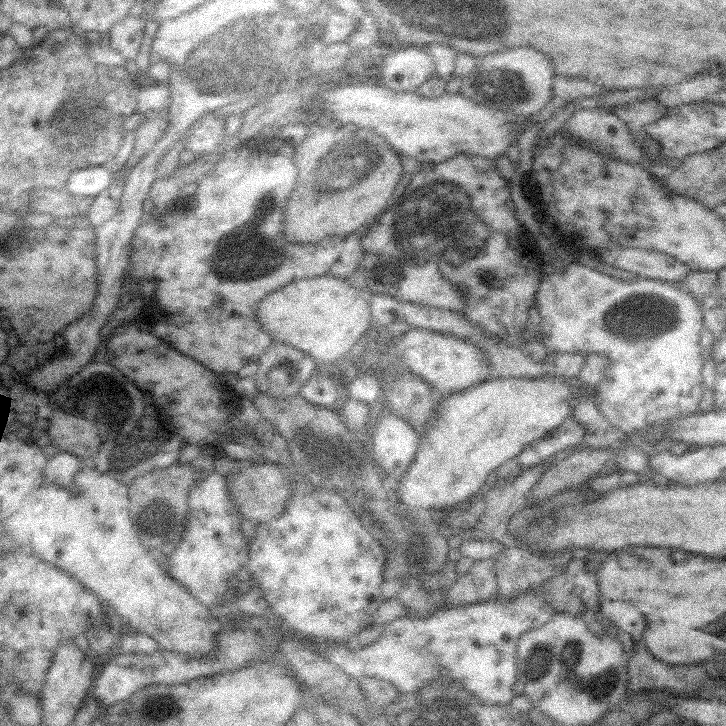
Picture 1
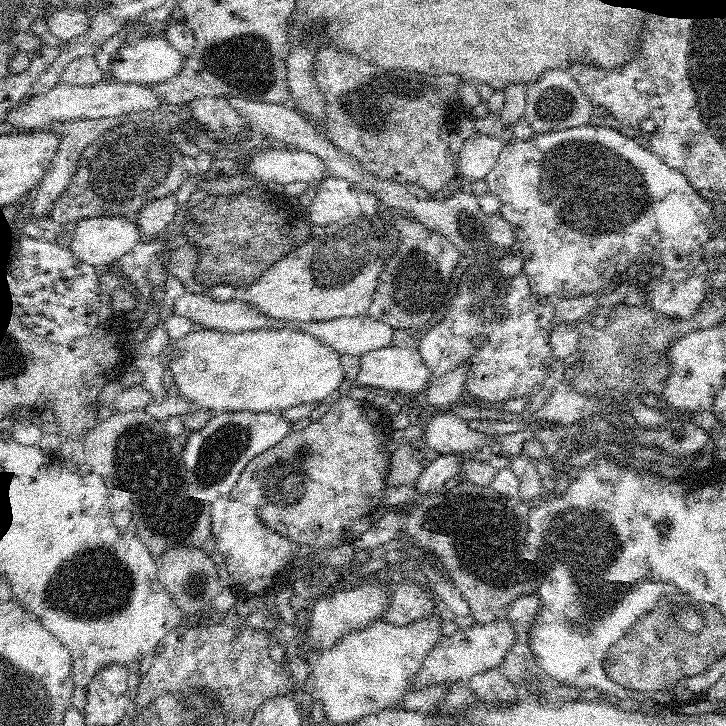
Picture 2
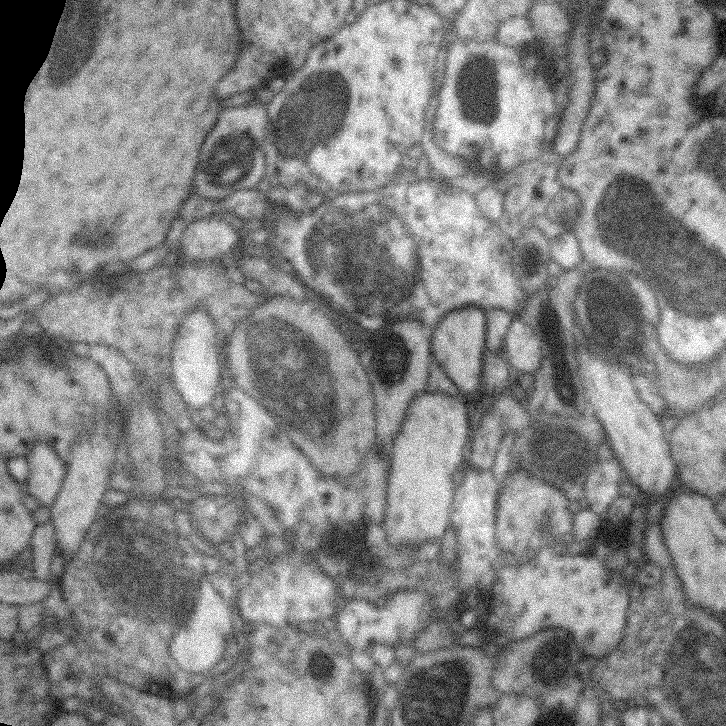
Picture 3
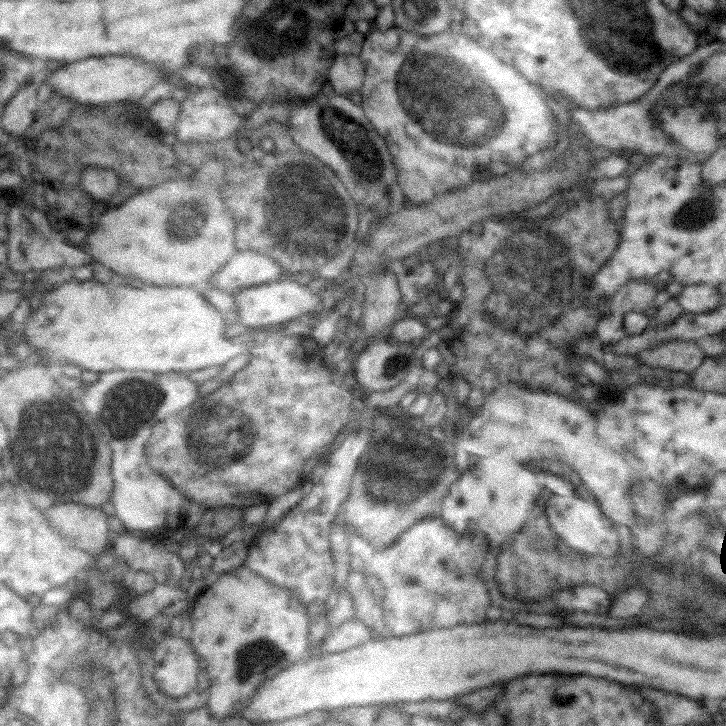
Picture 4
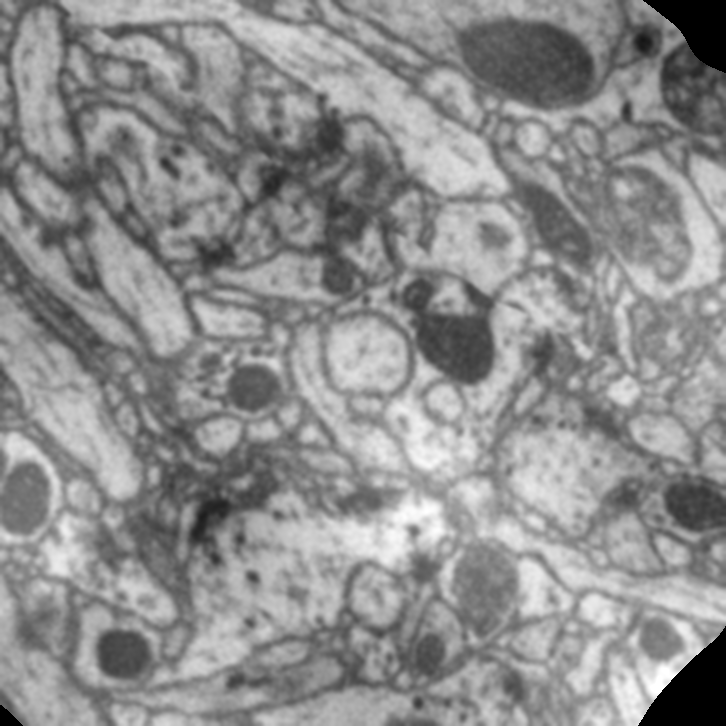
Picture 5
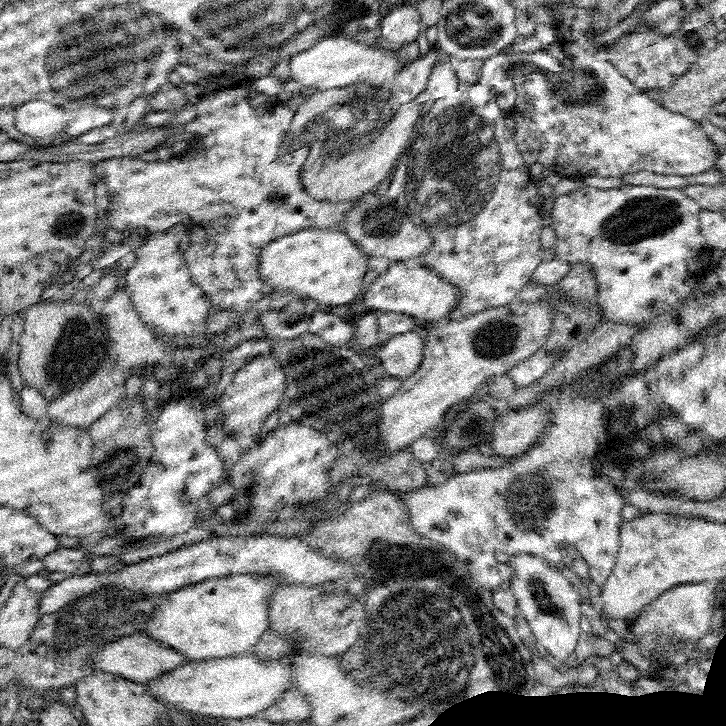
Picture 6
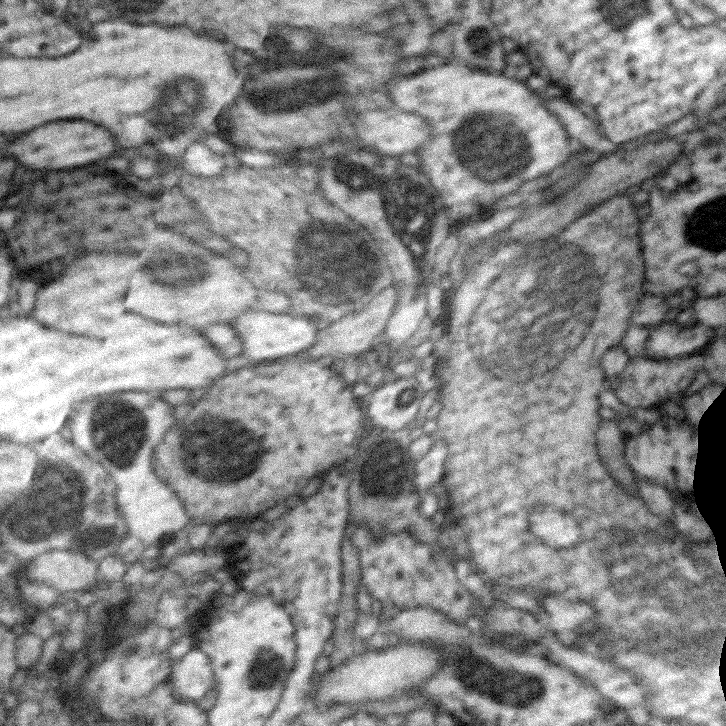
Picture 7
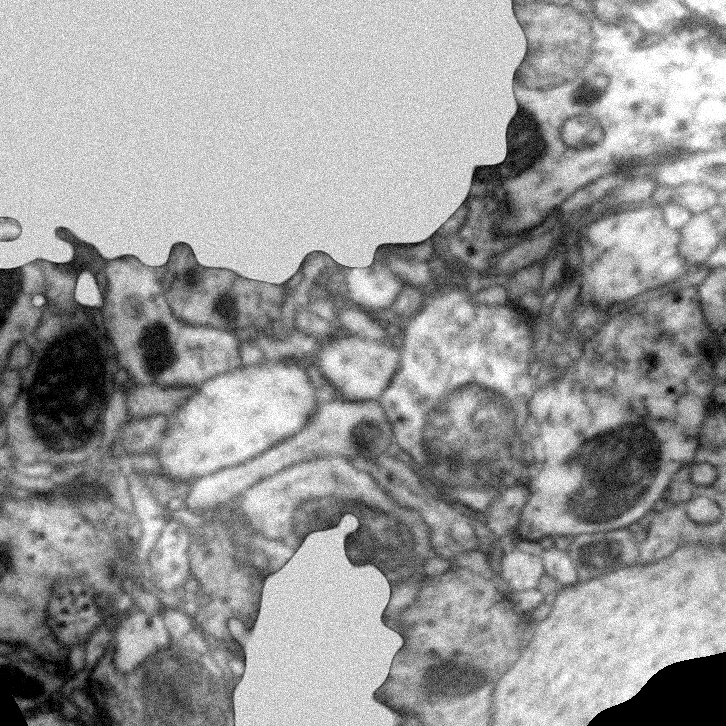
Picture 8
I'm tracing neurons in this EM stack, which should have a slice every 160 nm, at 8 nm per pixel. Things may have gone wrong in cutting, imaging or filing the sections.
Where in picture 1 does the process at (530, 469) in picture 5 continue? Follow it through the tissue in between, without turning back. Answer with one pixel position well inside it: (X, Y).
(40, 280)

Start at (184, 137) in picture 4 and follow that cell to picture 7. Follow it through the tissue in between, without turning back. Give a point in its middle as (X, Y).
(196, 158)

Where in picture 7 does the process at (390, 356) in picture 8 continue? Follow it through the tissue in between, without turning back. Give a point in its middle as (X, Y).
(272, 336)

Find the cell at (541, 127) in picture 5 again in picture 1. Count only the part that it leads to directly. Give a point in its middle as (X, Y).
(403, 71)

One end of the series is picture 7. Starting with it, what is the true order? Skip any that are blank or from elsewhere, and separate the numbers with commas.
7, 4, 2, 8, 3, 6, 1, 5

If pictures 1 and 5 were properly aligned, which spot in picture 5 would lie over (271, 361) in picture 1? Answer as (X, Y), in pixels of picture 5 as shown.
(377, 443)

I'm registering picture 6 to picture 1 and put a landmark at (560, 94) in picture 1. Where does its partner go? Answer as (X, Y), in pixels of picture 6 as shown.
(519, 31)

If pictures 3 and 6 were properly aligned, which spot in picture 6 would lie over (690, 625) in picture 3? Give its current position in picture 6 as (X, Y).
(161, 597)

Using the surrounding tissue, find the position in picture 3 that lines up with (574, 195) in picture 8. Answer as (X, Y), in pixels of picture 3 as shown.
(565, 145)

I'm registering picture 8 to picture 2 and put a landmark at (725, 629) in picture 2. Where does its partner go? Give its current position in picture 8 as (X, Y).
(575, 42)

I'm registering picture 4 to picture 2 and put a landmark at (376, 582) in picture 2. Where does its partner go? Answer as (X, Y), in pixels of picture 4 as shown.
(276, 537)

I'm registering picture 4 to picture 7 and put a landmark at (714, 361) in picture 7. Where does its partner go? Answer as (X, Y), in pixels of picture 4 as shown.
(705, 349)

